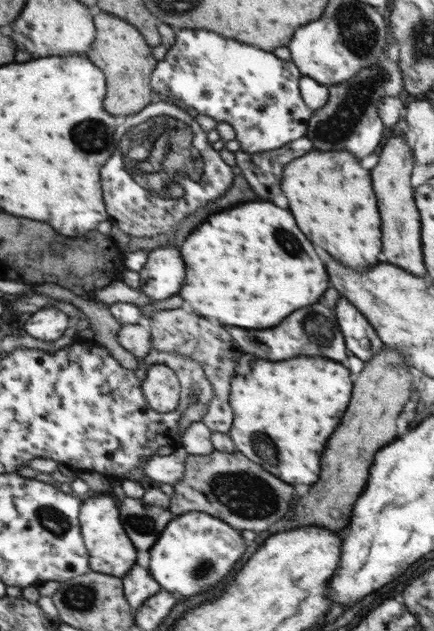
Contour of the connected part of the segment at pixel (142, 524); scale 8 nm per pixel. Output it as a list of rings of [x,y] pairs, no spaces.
[[[126,497],[122,502],[120,512],[124,514],[128,534],[132,534],[132,542],[136,542],[138,550],[150,550],[170,520],[174,520],[174,514],[166,508],[154,506],[154,510],[148,510],[142,504],[142,498]]]

